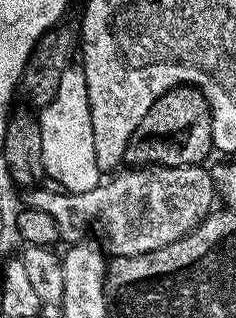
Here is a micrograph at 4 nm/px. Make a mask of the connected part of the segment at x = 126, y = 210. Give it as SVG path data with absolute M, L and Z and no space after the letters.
M203 164L199 165L146 165L143 167L125 168L125 173L117 172L113 181L105 180L95 185L90 191L69 193L56 187L33 187L27 190L27 208L42 211L50 215L54 223L60 228L60 241L66 243L80 243L85 240L88 228L95 221L100 221L104 228L104 237L108 240L107 252L112 257L129 257L142 255L150 251L158 251L186 234L192 232L209 213L213 212L212 200L217 200L216 184L212 182L212 174Z

